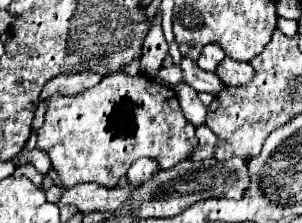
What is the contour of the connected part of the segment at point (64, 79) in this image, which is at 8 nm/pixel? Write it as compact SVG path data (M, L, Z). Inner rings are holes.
M61 74L57 78L53 78L51 82L45 84L43 92L41 92L41 100L39 100L39 108L35 112L35 120L33 120L33 130L41 128L43 126L43 116L45 116L45 110L47 110L47 100L51 100L53 94L79 94L79 92L85 92L89 90L91 86L99 84L103 76L99 74Z

